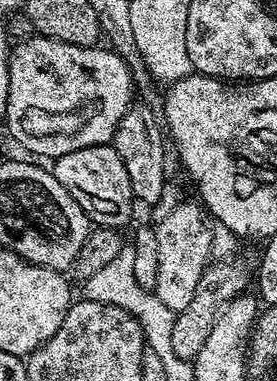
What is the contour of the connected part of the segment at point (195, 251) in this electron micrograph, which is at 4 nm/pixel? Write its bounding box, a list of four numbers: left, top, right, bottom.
[155,202,215,313]

